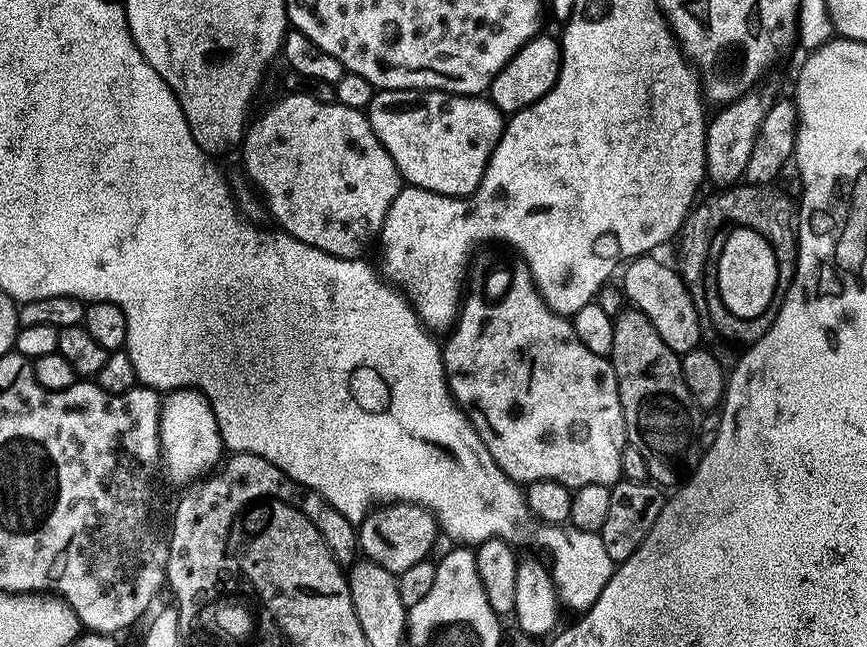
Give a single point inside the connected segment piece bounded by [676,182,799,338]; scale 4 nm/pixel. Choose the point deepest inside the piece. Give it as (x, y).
(767, 209)

